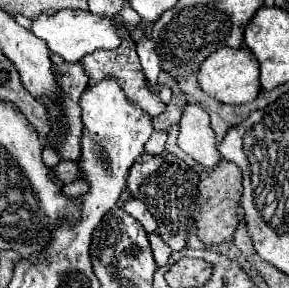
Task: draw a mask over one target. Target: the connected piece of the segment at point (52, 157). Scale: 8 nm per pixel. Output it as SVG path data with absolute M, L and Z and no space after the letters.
M45 142L44 151L42 153L43 162L48 167L56 166L60 160L61 156L59 156L59 152L49 144L49 142Z

